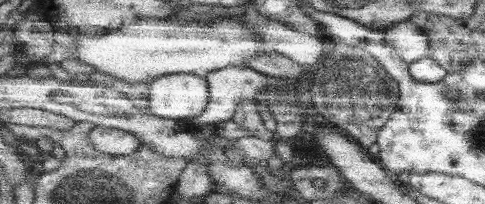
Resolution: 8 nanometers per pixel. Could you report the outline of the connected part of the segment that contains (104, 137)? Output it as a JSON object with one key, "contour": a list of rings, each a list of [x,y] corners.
{"contour":[[[94,127],[88,134],[99,151],[114,156],[128,156],[142,148],[143,142],[134,134],[110,127]]]}

